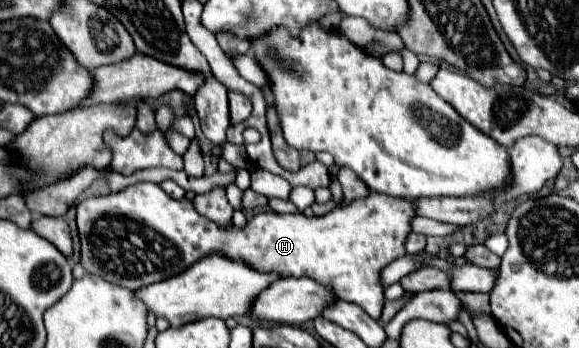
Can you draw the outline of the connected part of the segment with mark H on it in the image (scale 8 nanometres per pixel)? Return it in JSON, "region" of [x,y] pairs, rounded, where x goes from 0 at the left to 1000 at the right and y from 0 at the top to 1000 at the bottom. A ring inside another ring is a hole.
{"region":[[[231,526],[204,555],[190,555],[190,560],[180,560],[180,566],[159,566],[159,572],[149,572],[135,589],[135,618],[131,618],[131,635],[135,635],[135,664],[138,664],[138,693],[142,693],[142,767],[149,773],[149,784],[159,784],[159,790],[169,790],[190,813],[200,813],[200,819],[211,819],[211,825],[221,825],[221,830],[242,830],[242,825],[252,825],[252,819],[263,819],[263,813],[273,813],[273,807],[283,807],[297,790],[307,790],[314,784],[321,767],[335,761],[342,744],[363,733],[363,727],[377,727],[377,733],[390,733],[397,744],[421,744],[421,756],[428,756],[432,767],[442,767],[449,779],[480,779],[484,790],[491,796],[539,796],[546,802],[549,813],[560,813],[566,825],[573,825],[573,836],[594,859],[594,865],[604,865],[604,871],[618,871],[642,917],[656,917],[656,899],[660,899],[660,882],[663,882],[663,825],[656,813],[656,779],[680,744],[694,739],[701,727],[698,716],[698,698],[701,698],[701,681],[708,675],[712,664],[712,647],[708,635],[718,624],[718,601],[715,601],[715,572],[698,572],[698,566],[670,566],[670,560],[656,560],[649,549],[639,549],[636,566],[629,572],[611,572],[608,583],[601,583],[601,595],[584,595],[556,624],[528,624],[522,612],[508,612],[508,618],[484,618],[484,612],[473,612],[473,606],[456,606],[449,618],[442,618],[435,635],[425,641],[421,658],[380,658],[373,641],[359,635],[356,624],[349,624],[335,589],[325,578],[325,572],[297,572],[290,566],[276,532],[269,526]]]}

